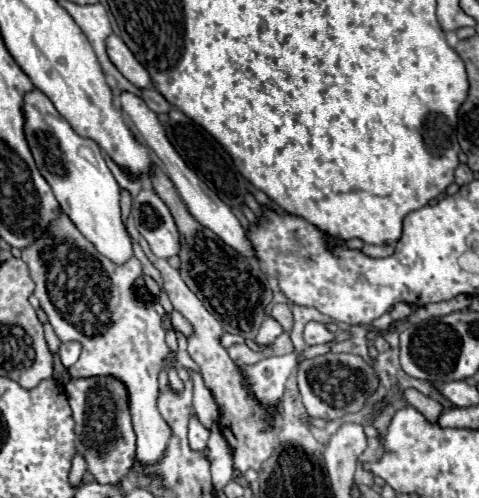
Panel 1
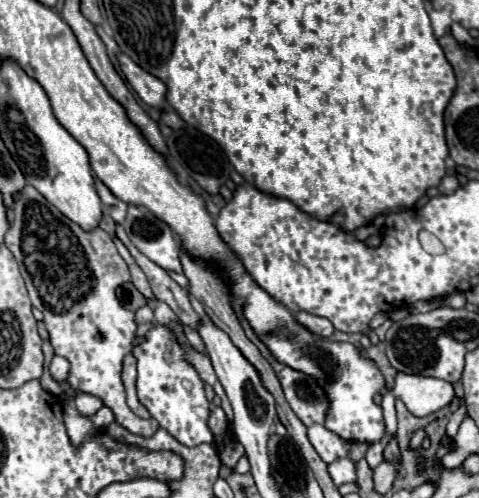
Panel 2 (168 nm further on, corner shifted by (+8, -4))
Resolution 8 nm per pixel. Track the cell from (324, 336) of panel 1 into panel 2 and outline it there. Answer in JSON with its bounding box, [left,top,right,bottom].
[296,312,334,338]

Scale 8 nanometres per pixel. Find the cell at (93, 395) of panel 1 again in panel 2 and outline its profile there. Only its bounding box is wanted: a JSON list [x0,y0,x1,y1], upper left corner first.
[76,394,102,416]

